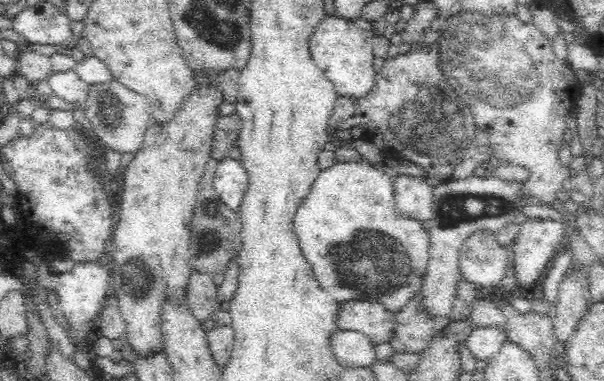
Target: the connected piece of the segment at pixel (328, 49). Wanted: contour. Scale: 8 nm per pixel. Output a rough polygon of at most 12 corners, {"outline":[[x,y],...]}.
{"outline":[[322,18],[312,59],[339,96],[375,86],[369,33]]}

